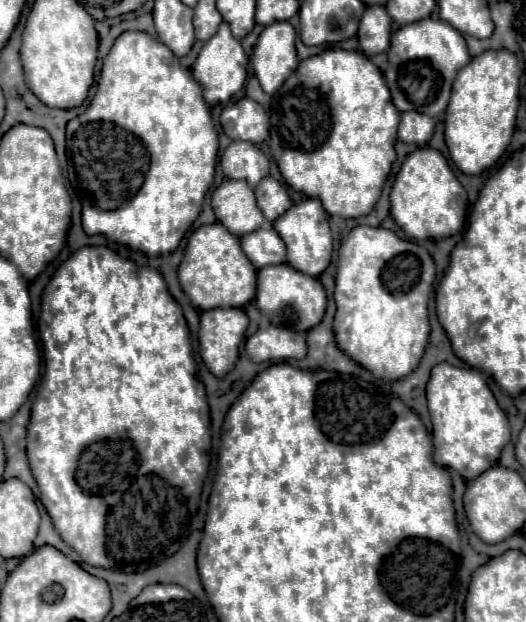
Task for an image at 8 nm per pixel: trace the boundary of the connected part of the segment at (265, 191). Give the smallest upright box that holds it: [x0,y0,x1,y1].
[255,176,291,222]

